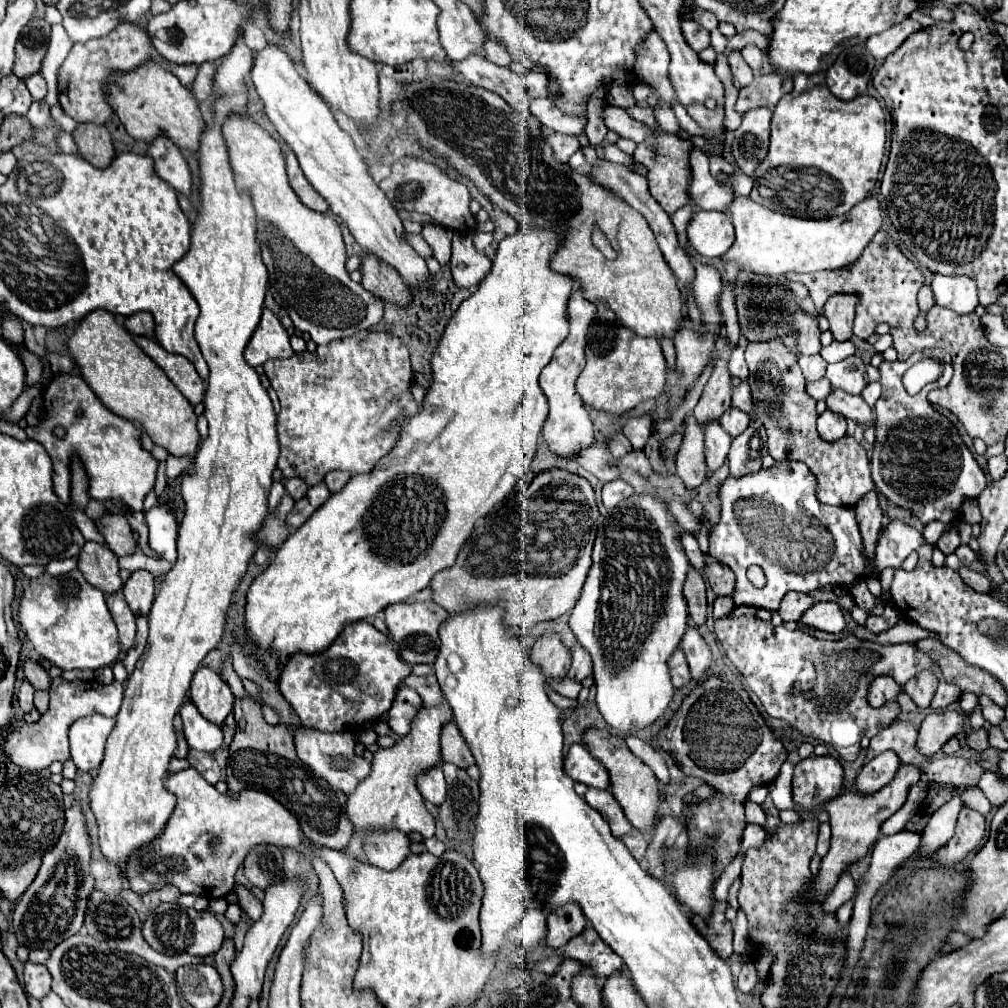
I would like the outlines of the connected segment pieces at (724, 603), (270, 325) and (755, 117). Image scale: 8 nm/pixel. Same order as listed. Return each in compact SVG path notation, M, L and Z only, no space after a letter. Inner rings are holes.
M718 596L714 600L714 618L730 614L730 610L734 610L734 602L730 596Z
M264 308L258 328L254 330L246 350L244 358L250 366L264 364L272 358L290 358L294 354L290 346L290 338L286 328L280 324L276 314L272 314L268 308Z
M754 108L744 114L744 120L740 128L736 130L734 142L732 142L732 156L736 158L736 164L740 170L748 176L754 176L758 164L768 154L768 142L770 142L770 108Z

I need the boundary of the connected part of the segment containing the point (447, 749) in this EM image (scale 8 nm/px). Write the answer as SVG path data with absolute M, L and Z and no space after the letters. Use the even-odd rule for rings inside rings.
M448 722L448 724L442 726L440 746L442 746L442 754L440 754L442 762L456 764L462 770L466 770L466 768L470 768L470 766L476 764L476 760L472 756L472 750L466 744L464 736L460 734L456 722Z

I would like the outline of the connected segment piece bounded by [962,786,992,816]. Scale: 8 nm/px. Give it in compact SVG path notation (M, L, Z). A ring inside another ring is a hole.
M974 786L974 788L970 788L966 794L962 794L962 802L966 802L966 806L970 806L972 810L982 812L982 816L990 814L990 810L992 810L990 802L986 800L986 796L982 794L982 790L980 790L978 786Z

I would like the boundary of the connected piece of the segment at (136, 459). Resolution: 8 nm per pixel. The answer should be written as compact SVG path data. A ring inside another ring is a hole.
M60 374L56 376L44 390L44 420L38 424L38 426L28 426L26 428L26 434L30 440L36 440L40 442L46 452L50 454L52 458L52 464L54 464L54 492L56 496L60 498L60 502L68 504L71 502L71 472L70 472L70 456L76 452L86 468L86 474L90 478L90 496L96 498L96 500L108 500L108 498L118 498L122 500L128 510L142 510L142 502L144 502L144 496L154 488L154 482L156 482L156 468L158 468L158 462L156 458L142 448L142 442L140 442L140 436L142 432L126 418L120 418L116 416L114 412L110 412L98 398L96 394L90 390L90 386L78 376L78 374ZM56 426L62 426L66 430L64 438L58 438L54 436L54 428ZM62 478L69 478L70 488L69 490L62 490Z

